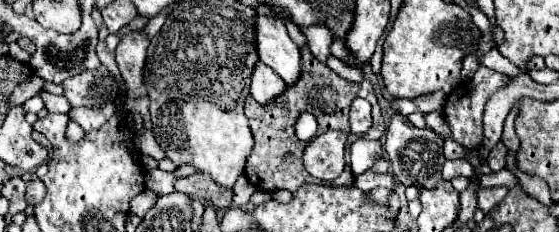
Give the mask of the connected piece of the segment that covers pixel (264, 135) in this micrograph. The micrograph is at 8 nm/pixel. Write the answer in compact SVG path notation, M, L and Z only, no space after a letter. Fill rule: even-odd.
M306 46L300 48L300 56L302 56L300 80L292 86L286 86L284 96L280 96L280 102L276 100L272 104L262 106L252 96L248 96L244 102L244 114L250 120L250 128L252 128L254 142L256 142L246 160L244 174L256 188L262 188L266 192L280 190L280 188L296 192L296 188L300 188L306 182L318 182L302 166L302 152L306 148L306 142L300 142L294 134L294 124L296 124L296 116L300 116L300 110L314 114L318 122L318 132L326 132L326 130L350 132L350 122L348 122L350 104L354 98L364 98L372 104L372 118L374 118L372 128L368 132L378 132L378 138L382 138L384 134L384 120L380 114L380 106L376 102L374 90L368 80L348 82L340 78L324 62L318 62ZM286 156L292 156L292 158L286 160Z

